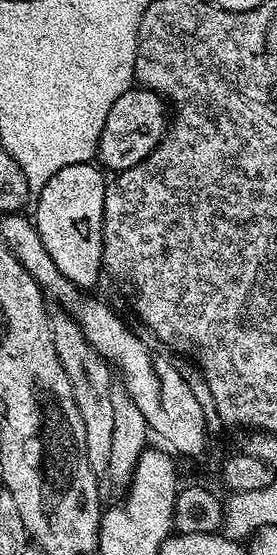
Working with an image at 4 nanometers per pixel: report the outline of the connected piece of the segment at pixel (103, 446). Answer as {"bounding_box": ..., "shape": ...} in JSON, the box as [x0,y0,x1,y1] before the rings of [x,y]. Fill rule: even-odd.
{"bounding_box":[50,311,114,476],"shape":[[[56,311],[56,314],[51,314],[50,324],[58,359],[70,379],[74,403],[78,403],[78,415],[82,415],[82,423],[86,428],[87,462],[90,463],[93,476],[105,476],[110,463],[111,440],[114,436],[113,370],[103,357],[96,354],[94,347],[90,347],[86,335],[73,317],[63,311]]]}

